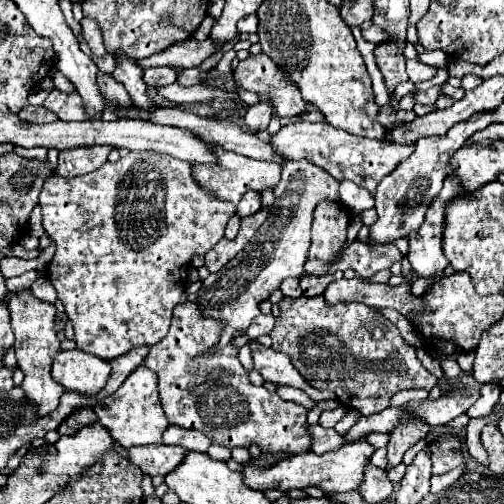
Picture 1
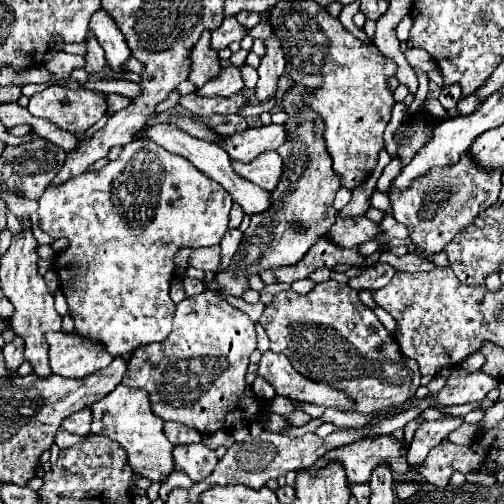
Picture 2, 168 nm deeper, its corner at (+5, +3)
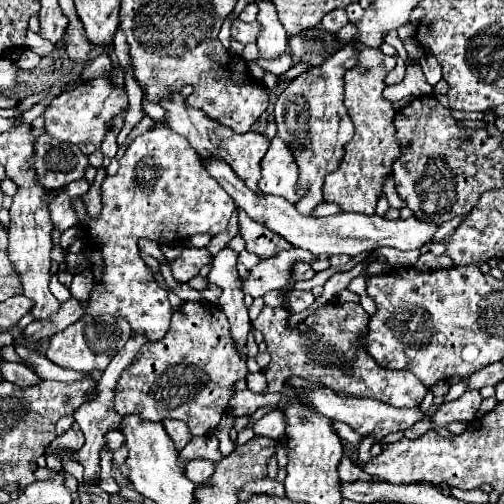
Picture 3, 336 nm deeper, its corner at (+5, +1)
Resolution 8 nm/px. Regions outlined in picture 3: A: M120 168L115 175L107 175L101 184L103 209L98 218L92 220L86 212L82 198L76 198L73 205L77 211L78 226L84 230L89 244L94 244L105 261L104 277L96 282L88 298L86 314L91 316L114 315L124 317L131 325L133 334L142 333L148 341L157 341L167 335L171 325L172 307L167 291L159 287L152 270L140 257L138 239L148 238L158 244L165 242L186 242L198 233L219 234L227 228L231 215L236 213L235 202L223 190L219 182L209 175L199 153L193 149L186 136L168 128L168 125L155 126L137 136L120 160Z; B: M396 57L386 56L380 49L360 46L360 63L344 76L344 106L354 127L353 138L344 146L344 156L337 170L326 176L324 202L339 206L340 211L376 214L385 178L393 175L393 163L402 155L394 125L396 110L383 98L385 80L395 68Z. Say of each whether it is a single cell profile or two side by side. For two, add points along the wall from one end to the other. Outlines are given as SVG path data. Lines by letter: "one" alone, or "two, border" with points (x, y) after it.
A: one
B: one

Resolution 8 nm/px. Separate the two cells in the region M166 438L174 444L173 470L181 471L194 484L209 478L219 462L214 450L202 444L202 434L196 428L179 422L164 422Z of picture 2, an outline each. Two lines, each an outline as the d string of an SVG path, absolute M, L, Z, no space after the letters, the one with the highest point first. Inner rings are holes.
M164 422L166 438L174 445L189 445L202 443L202 434L196 428L185 426L179 422Z
M202 443L174 445L172 455L173 470L184 472L194 484L209 478L219 462L215 451Z

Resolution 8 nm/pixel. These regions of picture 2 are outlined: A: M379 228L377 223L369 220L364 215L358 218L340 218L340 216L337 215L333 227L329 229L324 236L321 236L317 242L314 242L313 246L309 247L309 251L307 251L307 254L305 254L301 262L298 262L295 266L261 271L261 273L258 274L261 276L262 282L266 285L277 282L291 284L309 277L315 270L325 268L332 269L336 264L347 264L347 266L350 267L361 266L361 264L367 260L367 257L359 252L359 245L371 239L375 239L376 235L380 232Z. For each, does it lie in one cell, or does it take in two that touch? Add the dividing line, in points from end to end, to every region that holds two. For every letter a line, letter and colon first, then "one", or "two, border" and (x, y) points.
A: two, border (325, 233), (339, 245), (356, 245), (358, 247)

